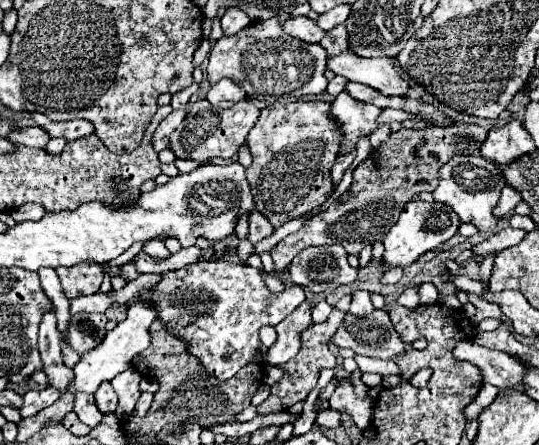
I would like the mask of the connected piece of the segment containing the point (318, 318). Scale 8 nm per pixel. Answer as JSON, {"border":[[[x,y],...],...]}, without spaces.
{"border":[[[319,301],[315,307],[313,307],[313,323],[323,323],[331,313],[331,305],[327,301]]]}

